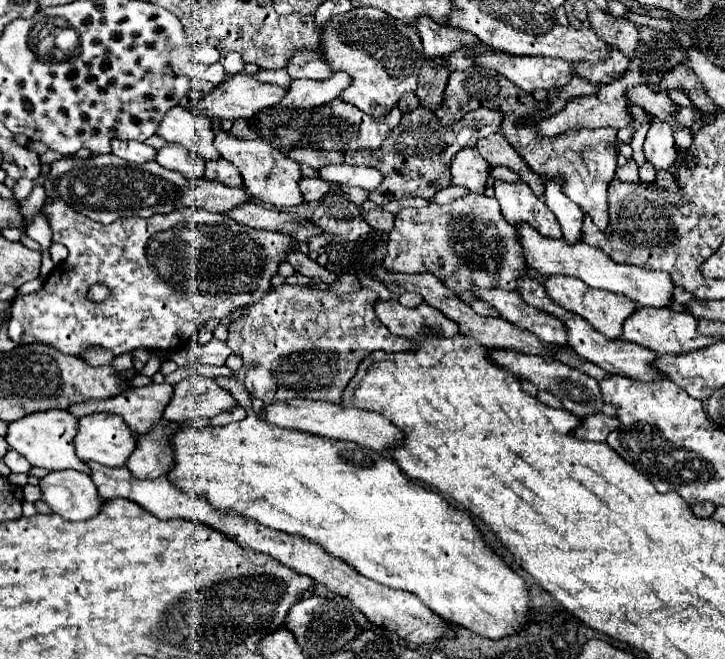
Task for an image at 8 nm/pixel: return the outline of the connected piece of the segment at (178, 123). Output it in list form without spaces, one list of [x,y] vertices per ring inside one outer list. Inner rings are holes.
[[[172,107],[164,115],[156,133],[168,143],[184,145],[188,151],[200,155],[204,161],[220,159],[220,153],[212,145],[212,121],[204,119],[204,115],[192,115],[186,107]]]

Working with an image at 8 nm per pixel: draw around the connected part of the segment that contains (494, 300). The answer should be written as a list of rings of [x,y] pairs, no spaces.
[[[474,289],[474,293],[486,301],[488,305],[492,305],[494,309],[498,309],[502,313],[502,319],[510,321],[512,325],[534,333],[540,341],[550,343],[550,345],[568,345],[568,335],[566,335],[566,325],[554,317],[548,315],[536,307],[526,305],[518,291],[502,291],[502,289]]]

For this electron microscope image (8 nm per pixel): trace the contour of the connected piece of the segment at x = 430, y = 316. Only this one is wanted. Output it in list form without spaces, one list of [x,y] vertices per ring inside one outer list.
[[[378,301],[376,315],[392,335],[408,337],[412,341],[420,341],[428,333],[444,337],[454,337],[460,333],[458,325],[452,319],[426,303],[418,305],[416,309],[408,309],[398,301]]]

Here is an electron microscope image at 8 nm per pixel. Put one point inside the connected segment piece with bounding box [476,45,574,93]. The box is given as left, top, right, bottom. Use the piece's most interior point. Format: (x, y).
(530, 73)

